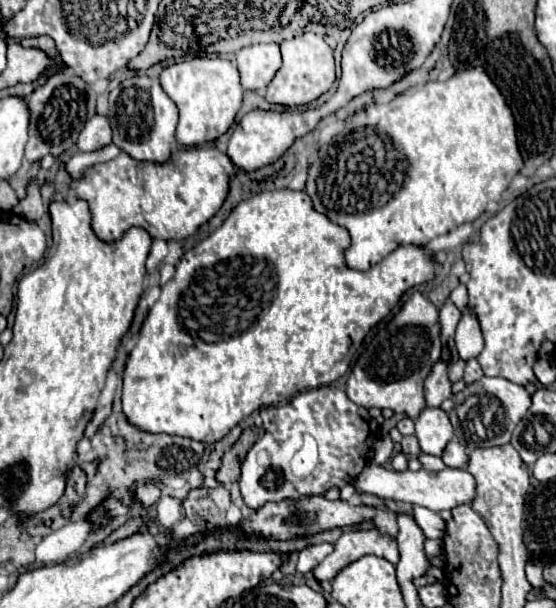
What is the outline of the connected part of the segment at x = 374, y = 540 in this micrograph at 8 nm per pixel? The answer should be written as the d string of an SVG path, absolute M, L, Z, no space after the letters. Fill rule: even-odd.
M377 528L369 530L345 530L335 542L335 550L313 570L317 580L331 580L343 566L359 560L365 554L375 554L379 558L395 564L399 560L397 542L389 534L381 534Z

